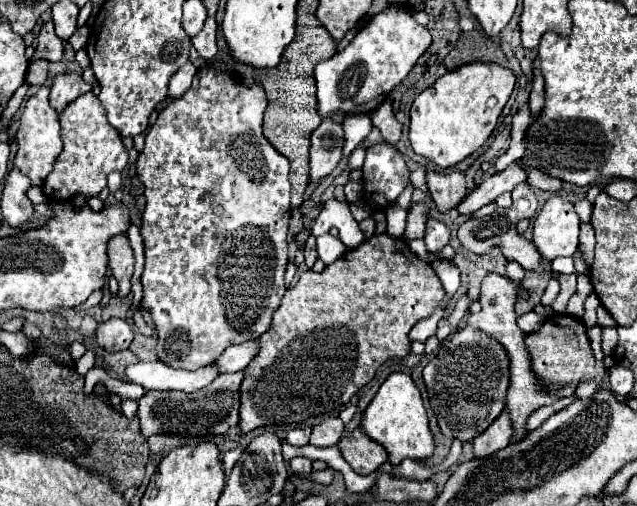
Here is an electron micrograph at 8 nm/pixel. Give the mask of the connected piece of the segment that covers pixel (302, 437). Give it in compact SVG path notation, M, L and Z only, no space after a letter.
M304 427L304 429L292 429L286 433L286 439L288 443L292 443L294 447L304 447L308 445L308 439L310 439L310 429Z

